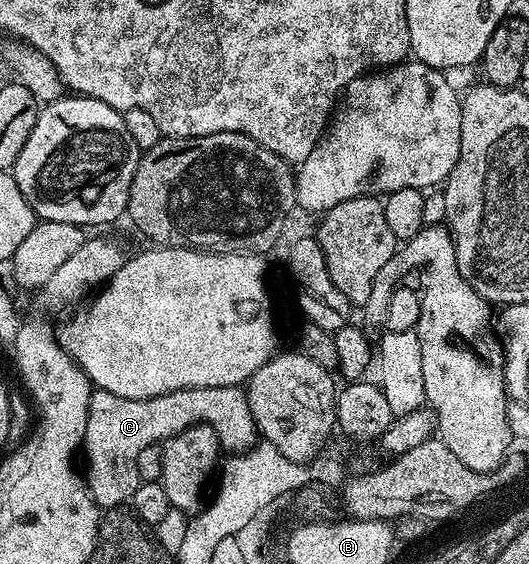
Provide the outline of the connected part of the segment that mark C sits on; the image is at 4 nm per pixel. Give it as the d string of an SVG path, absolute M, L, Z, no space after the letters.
M243 387L183 388L154 398L118 398L118 394L93 391L86 418L82 460L88 463L86 483L96 507L111 510L131 501L140 480L136 459L146 446L163 445L191 424L209 424L225 453L246 452L257 443L256 422Z

